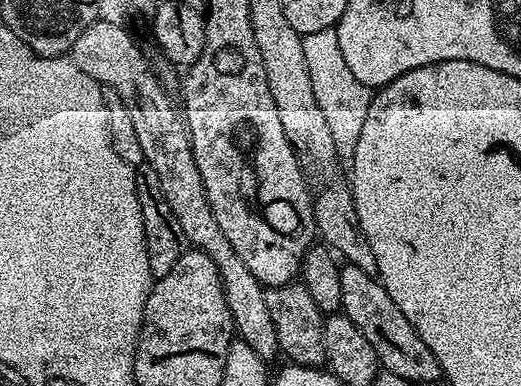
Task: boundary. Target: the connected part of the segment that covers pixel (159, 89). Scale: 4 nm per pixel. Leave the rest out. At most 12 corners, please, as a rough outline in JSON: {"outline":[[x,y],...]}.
{"outline":[[126,28],[70,58],[126,105],[182,233],[218,269],[235,334],[281,349],[266,288],[218,229],[184,116]]}

